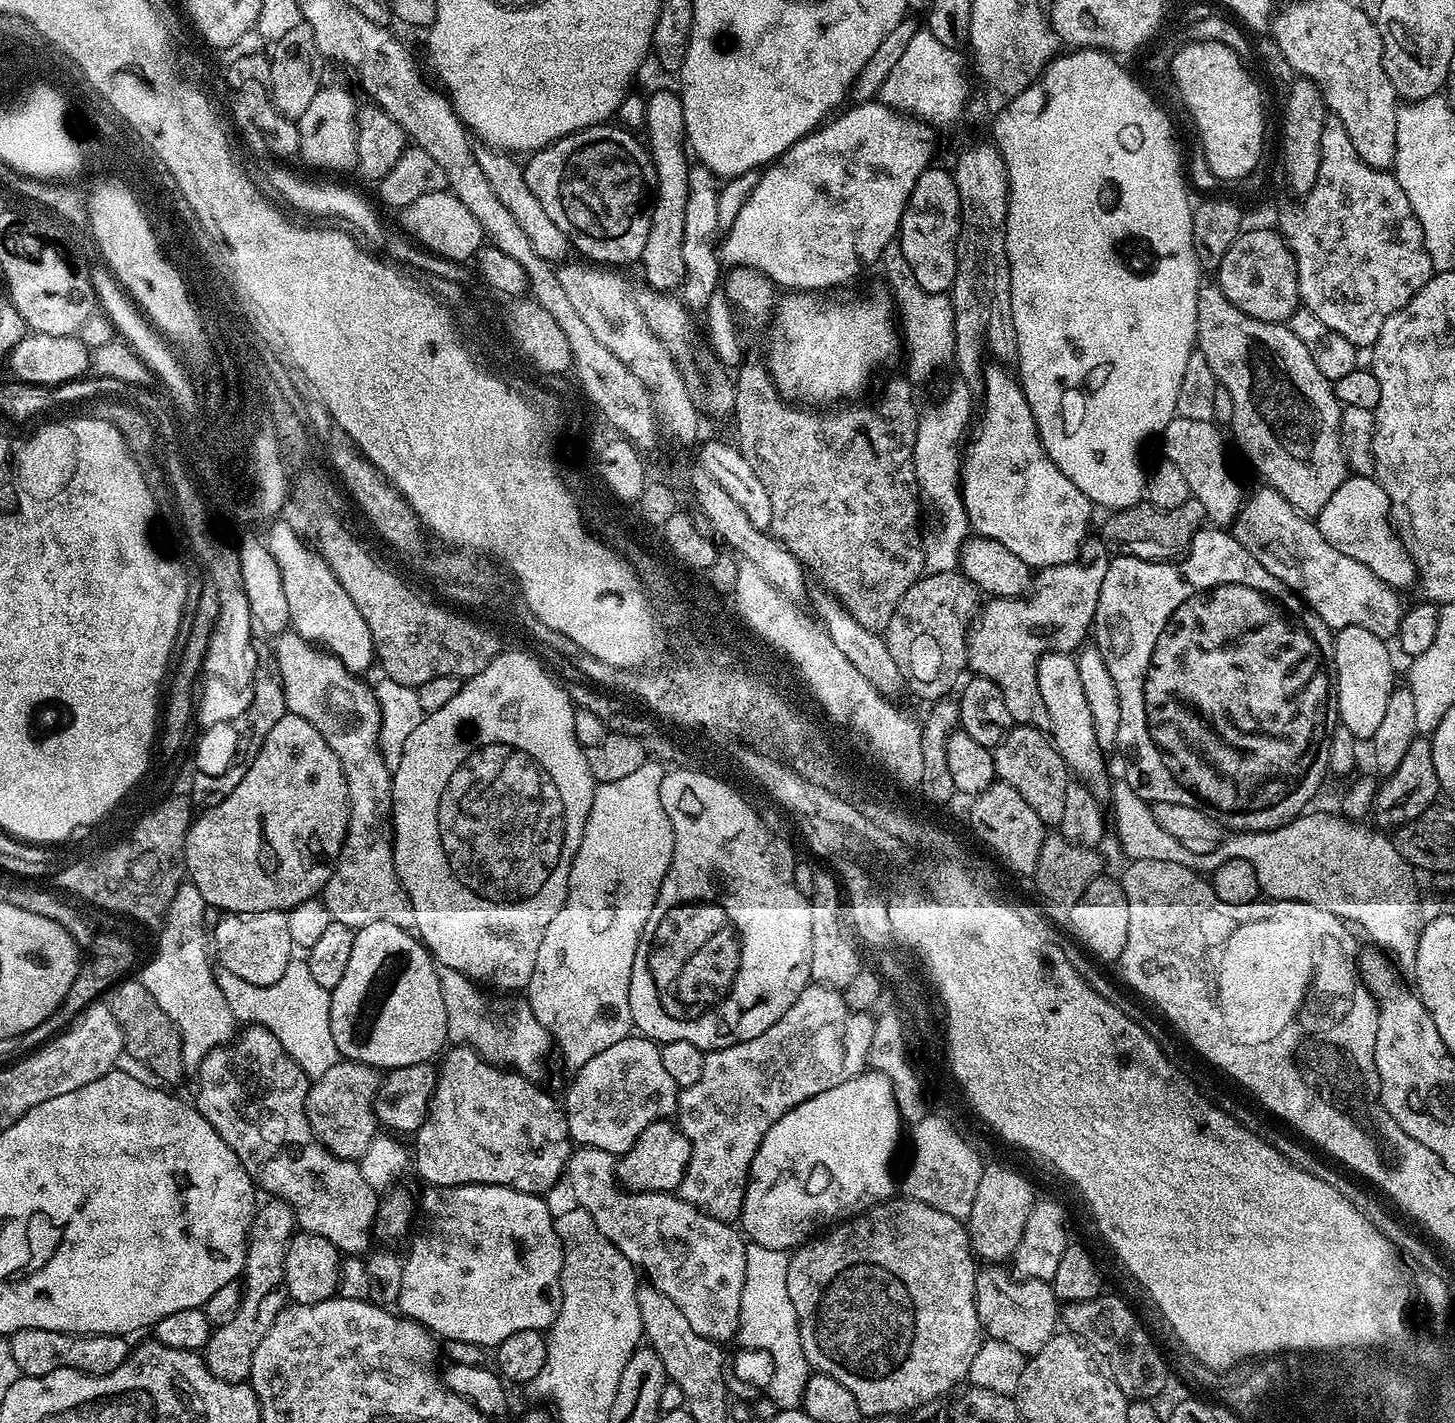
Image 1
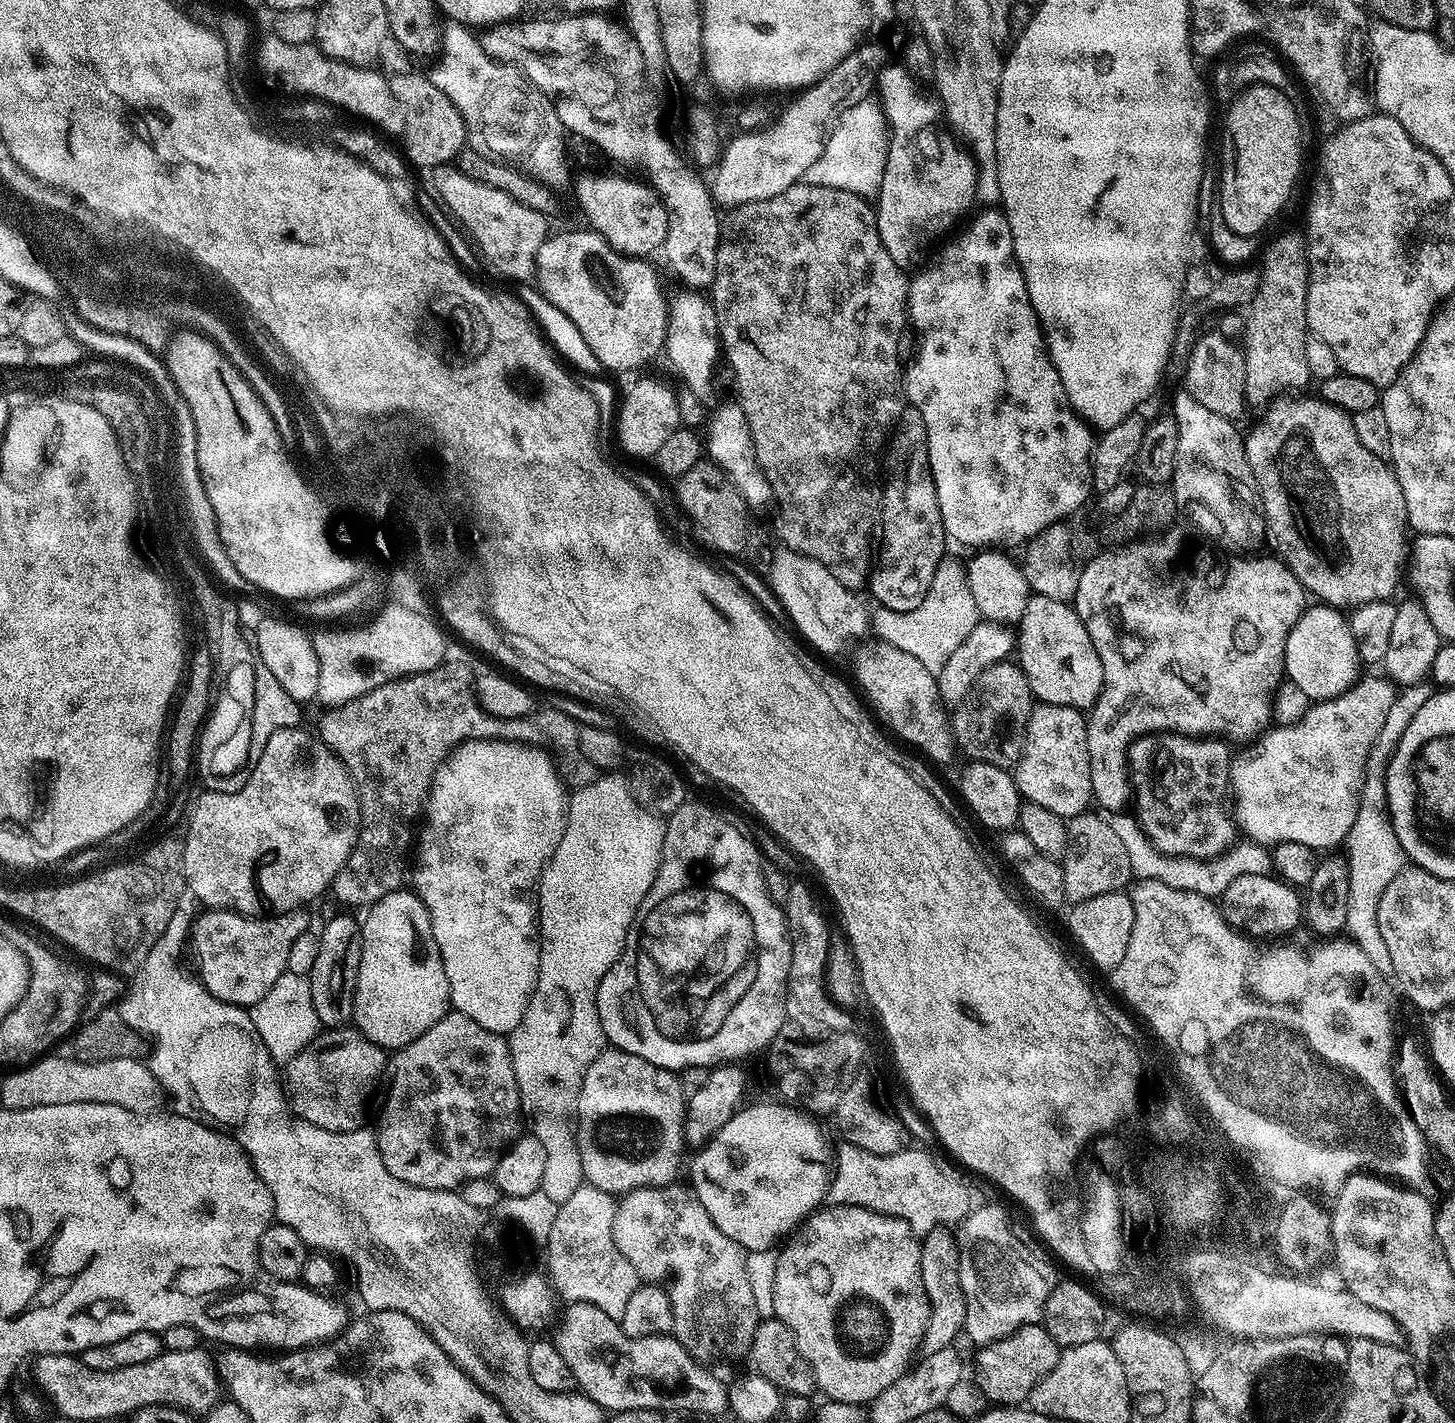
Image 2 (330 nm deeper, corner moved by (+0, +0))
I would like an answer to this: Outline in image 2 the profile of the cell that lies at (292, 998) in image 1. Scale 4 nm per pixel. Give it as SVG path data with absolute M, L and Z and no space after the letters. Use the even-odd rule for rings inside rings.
M289 971L283 972L278 982L270 986L268 993L257 1004L251 1005L250 1013L270 1058L280 1066L287 1065L308 1043L315 1040L322 1028L318 1014L314 1014L314 998L310 998L310 982L307 976L299 976Z

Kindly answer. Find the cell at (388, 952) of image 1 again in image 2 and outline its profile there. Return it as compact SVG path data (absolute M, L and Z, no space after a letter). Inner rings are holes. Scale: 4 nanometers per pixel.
M412 890L391 892L383 896L377 904L363 913L362 923L362 958L358 966L356 983L355 1027L366 1039L379 1048L395 1050L414 1042L434 1022L438 1022L450 1010L450 982L446 978L444 963L434 938L432 919L428 907Z

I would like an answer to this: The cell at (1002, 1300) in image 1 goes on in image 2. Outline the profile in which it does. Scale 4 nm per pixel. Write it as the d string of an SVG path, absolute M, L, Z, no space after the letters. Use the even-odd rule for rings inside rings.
M1028 1324L1012 1336L979 1349L976 1356L974 1382L992 1406L1020 1406L1040 1383L1058 1366L1061 1345L1050 1338L1040 1324Z

